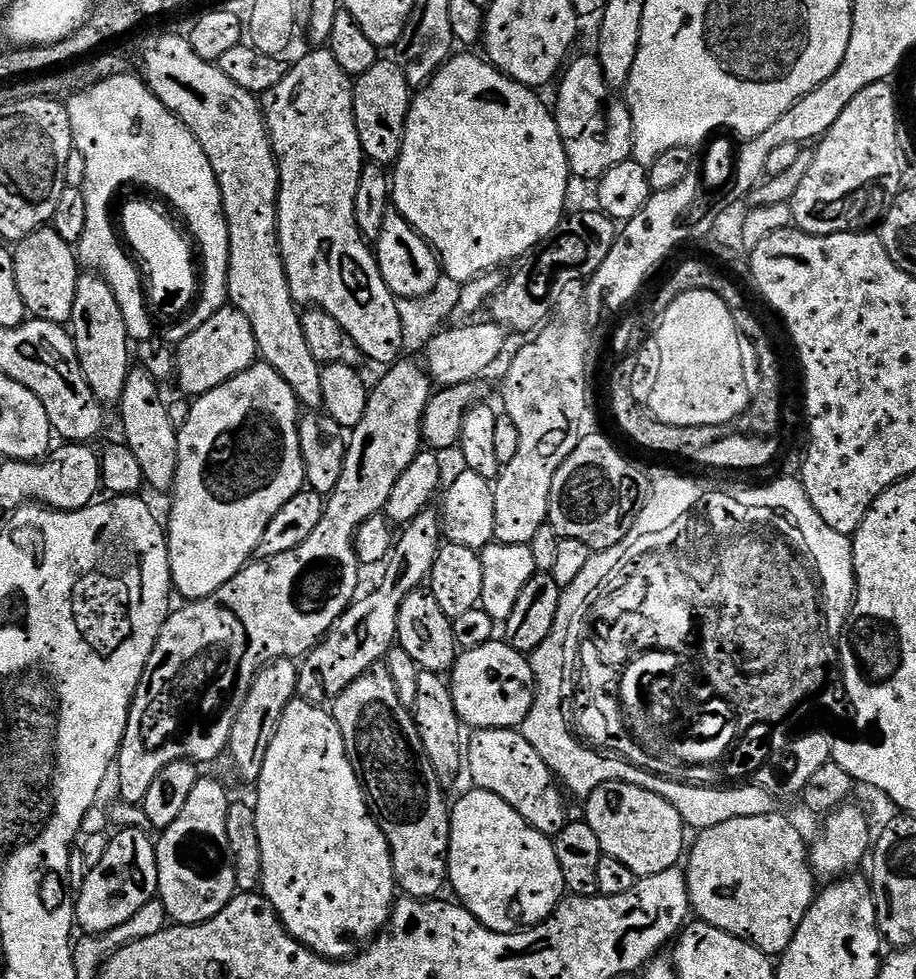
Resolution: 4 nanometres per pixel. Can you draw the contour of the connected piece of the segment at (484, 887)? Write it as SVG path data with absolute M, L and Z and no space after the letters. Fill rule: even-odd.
M473 787L471 791L450 808L452 825L448 843L447 883L450 888L452 884L456 891L455 899L491 932L519 932L525 928L534 928L547 920L566 896L555 843L534 830L534 826L530 826L526 818L514 810L514 806L502 802L498 794L490 794L478 787Z

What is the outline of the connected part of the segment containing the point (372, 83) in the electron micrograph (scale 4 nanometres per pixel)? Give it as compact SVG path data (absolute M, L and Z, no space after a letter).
M377 59L376 64L366 70L366 74L355 77L352 90L354 118L360 145L371 163L392 166L400 157L413 95L413 89L406 82L402 70L391 59Z

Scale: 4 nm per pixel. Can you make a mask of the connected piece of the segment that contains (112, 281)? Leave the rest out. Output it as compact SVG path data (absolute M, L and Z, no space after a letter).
M125 74L106 78L90 90L82 90L67 101L70 118L72 142L80 140L75 151L81 152L86 162L84 179L84 197L86 198L86 230L78 245L78 256L88 263L91 271L98 273L114 290L118 306L122 306L122 318L126 318L126 330L133 341L148 340L148 320L140 303L140 290L137 288L136 274L120 256L112 232L108 232L108 216L105 216L105 204L108 204L109 192L122 180L148 180L156 184L160 192L168 192L192 220L196 236L204 240L204 253L207 263L207 289L203 305L194 320L189 320L175 336L183 340L206 318L210 318L219 308L229 303L228 271L230 270L230 234L224 213L222 194L214 166L202 150L198 138L186 125L167 108L144 83L139 75Z

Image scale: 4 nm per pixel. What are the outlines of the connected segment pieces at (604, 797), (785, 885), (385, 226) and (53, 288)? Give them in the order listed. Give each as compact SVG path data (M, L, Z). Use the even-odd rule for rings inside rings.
M606 782L583 801L583 819L598 837L603 855L618 858L637 878L660 874L681 863L686 852L683 818L658 794L626 782Z
M779 811L771 812L770 814L758 814L758 818L730 818L730 822L722 822L722 826L714 826L713 828L705 828L699 833L700 836L696 840L696 845L691 845L690 851L686 856L686 873L688 880L688 892L691 900L691 911L700 916L699 919L705 924L712 924L716 928L726 930L730 934L734 934L743 940L749 940L755 948L762 950L768 956L773 958L783 954L790 942L794 938L795 932L792 928L798 930L798 926L802 922L802 918L808 913L808 907L812 901L808 899L808 875L813 871L812 865L809 863L809 845L805 842L804 836L787 820L786 817L780 816ZM708 871L717 872L717 876L712 876L708 880Z
M390 210L382 222L382 234L374 241L374 255L386 286L391 290L392 295L399 299L418 299L431 295L436 288L436 283L442 277L440 262L432 250L432 245L423 240L410 226L410 222L406 222L406 218L395 210Z
M50 226L39 228L36 232L19 241L14 248L14 274L16 289L22 294L25 309L35 319L67 325L72 319L76 283L82 274L76 269L78 256L73 245L68 244Z

